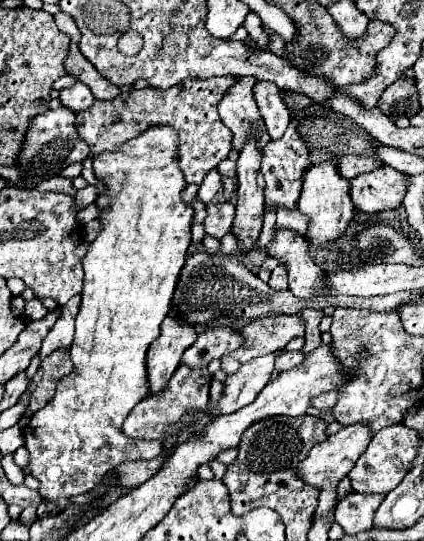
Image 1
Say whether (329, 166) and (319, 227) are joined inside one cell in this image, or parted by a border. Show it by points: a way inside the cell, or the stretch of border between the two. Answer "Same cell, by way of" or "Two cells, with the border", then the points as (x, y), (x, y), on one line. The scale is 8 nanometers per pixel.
Same cell, by way of (322, 197)

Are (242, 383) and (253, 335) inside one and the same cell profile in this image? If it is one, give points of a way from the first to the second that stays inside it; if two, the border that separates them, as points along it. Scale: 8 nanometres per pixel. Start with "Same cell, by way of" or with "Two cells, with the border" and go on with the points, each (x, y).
Two cells, with the border (229, 376), (237, 374), (240, 367), (244, 366), (244, 363), (248, 363), (248, 361), (256, 357), (273, 353), (286, 346)

